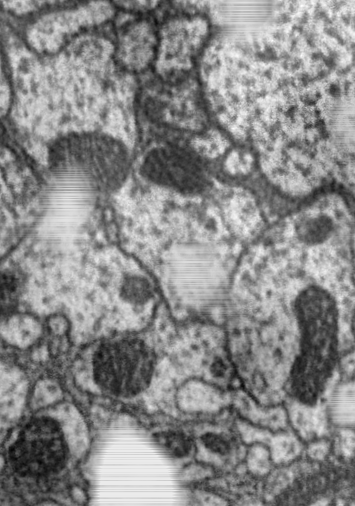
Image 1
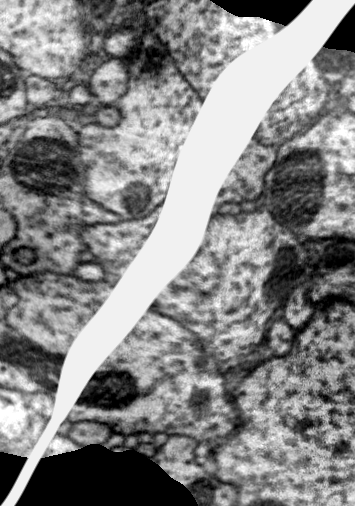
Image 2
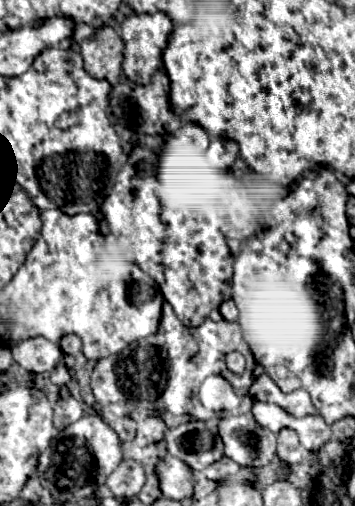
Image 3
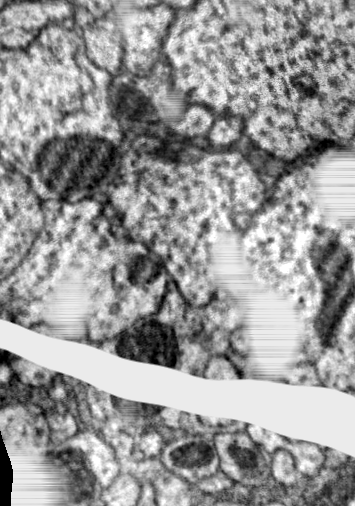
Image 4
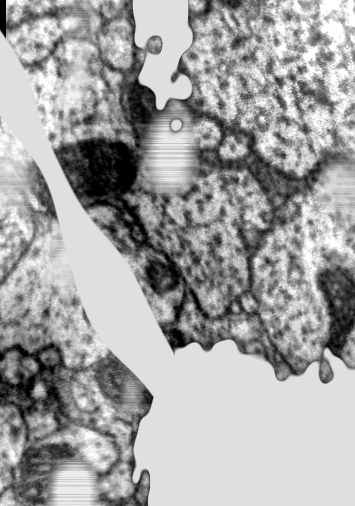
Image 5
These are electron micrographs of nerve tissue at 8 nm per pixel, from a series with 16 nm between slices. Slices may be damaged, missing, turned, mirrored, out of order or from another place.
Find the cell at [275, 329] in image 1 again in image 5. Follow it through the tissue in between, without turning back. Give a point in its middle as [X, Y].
[316, 327]

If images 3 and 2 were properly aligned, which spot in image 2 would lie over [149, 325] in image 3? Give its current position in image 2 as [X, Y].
[98, 193]

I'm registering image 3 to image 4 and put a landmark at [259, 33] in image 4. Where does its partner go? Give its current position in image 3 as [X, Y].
[255, 52]

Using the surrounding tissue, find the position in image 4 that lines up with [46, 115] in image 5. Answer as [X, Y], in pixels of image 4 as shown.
[36, 102]

